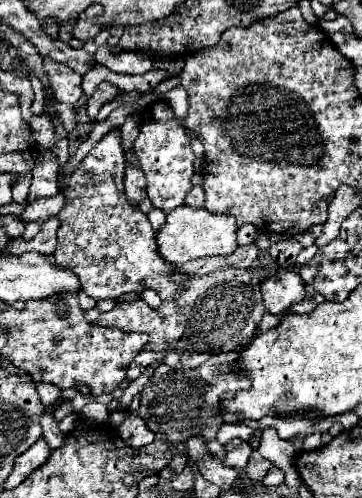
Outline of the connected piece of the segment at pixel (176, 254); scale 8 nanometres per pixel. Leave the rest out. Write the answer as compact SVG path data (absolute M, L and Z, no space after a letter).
M180 206L180 210L172 210L172 214L166 214L166 222L156 232L156 244L158 244L158 254L166 262L172 262L176 266L182 266L188 260L204 256L218 256L218 254L228 256L238 248L236 220L230 214L212 214L204 208Z

